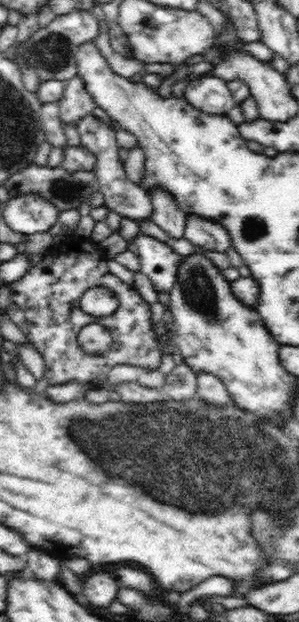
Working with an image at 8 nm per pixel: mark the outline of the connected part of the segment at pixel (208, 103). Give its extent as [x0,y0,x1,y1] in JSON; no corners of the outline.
[185,73,238,115]

